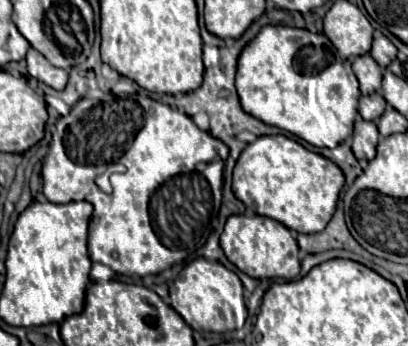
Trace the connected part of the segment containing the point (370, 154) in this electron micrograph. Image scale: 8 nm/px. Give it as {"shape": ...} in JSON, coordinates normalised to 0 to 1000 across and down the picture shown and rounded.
{"shape":[[[873,341],[868,358],[868,410],[863,439],[882,468],[907,468],[922,451],[922,416],[926,416],[926,370],[917,353],[902,353],[892,341]]]}

